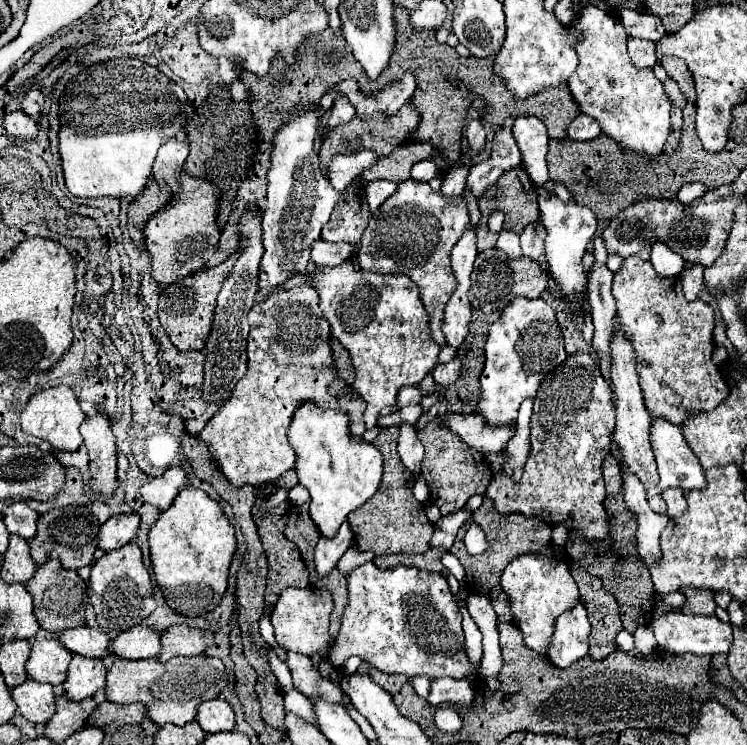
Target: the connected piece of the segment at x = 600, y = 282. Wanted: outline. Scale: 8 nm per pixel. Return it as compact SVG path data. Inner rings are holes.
M594 263L592 277L588 283L588 299L592 305L592 319L594 319L594 337L592 349L598 353L602 377L610 381L610 345L614 335L614 315L616 305L612 297L612 273L606 265Z

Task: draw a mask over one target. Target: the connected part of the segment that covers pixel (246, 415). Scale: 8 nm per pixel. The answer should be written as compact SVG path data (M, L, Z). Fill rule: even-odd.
M298 285L288 291L276 291L250 309L248 323L252 327L248 335L248 369L234 387L230 401L218 409L218 413L206 423L206 427L200 433L200 439L206 443L214 461L220 465L228 481L236 487L244 483L260 487L262 483L276 481L280 475L294 467L296 455L294 449L288 445L286 431L292 413L304 401L314 401L320 409L342 409L350 415L350 429L354 435L362 435L366 431L362 419L364 399L360 399L360 393L354 393L352 387L348 387L348 391L338 397L328 391L328 385L338 379L338 369L334 365L330 349L332 329L324 313L320 313L320 297L316 289L310 289L308 285Z

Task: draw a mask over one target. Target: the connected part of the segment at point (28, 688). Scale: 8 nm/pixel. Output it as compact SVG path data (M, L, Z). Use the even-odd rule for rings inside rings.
M28 679L22 685L12 689L12 697L18 705L20 715L32 723L44 723L56 711L54 689L52 685L46 685L46 683Z

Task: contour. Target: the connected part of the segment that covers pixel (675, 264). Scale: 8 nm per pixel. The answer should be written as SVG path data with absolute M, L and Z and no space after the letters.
M661 241L652 244L650 261L652 261L656 273L662 277L676 277L684 271L682 257L676 255L672 249L668 249L668 245L664 245L664 242Z

